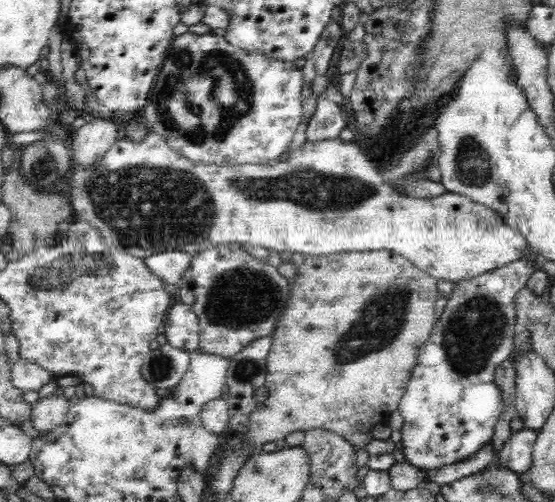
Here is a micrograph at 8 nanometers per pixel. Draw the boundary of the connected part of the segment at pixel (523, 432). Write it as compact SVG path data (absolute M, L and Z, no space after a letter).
M523 427L511 434L509 441L505 443L503 451L499 453L499 459L505 468L515 473L526 473L532 464L532 450L536 443L537 432Z

